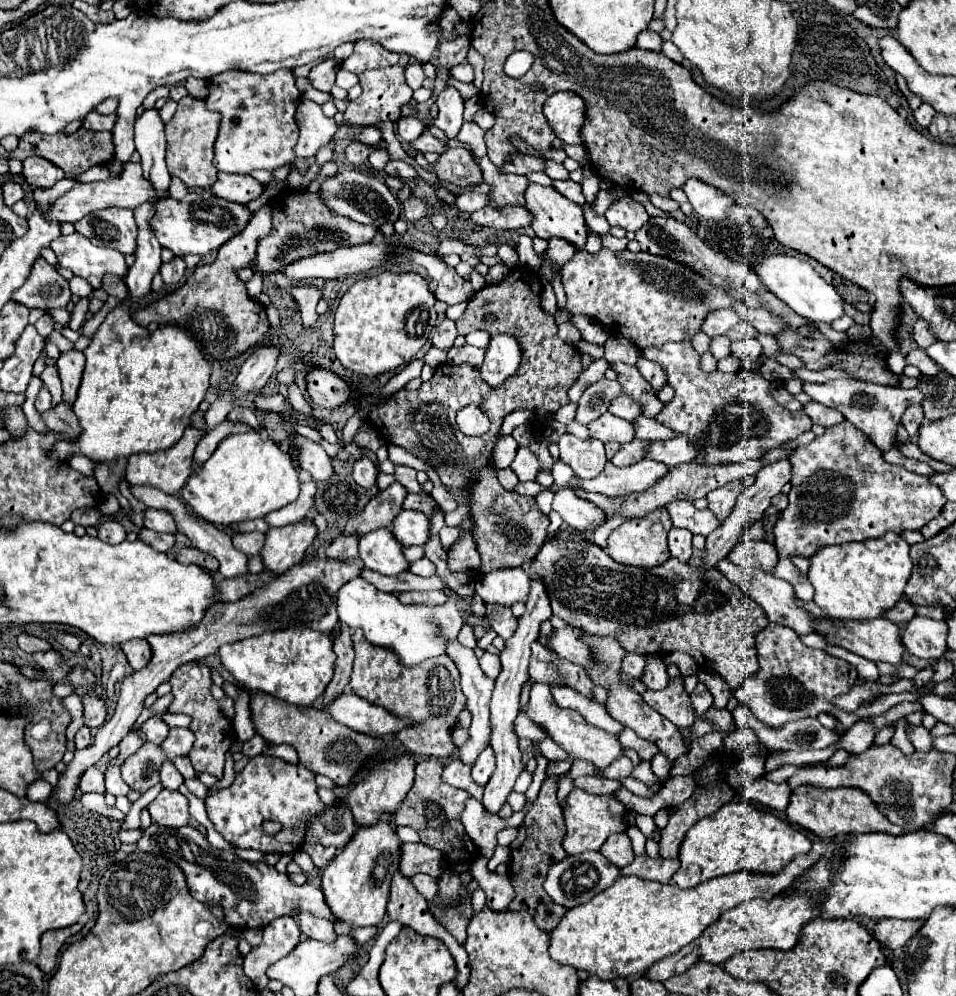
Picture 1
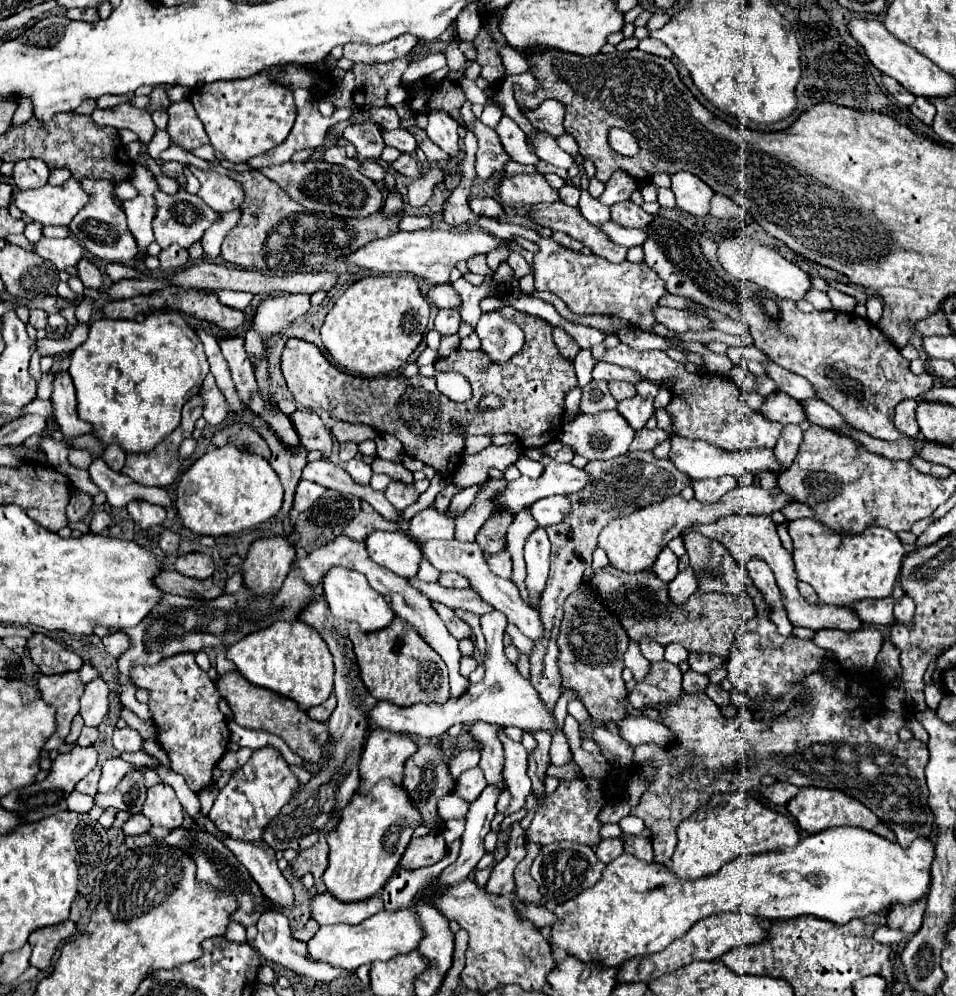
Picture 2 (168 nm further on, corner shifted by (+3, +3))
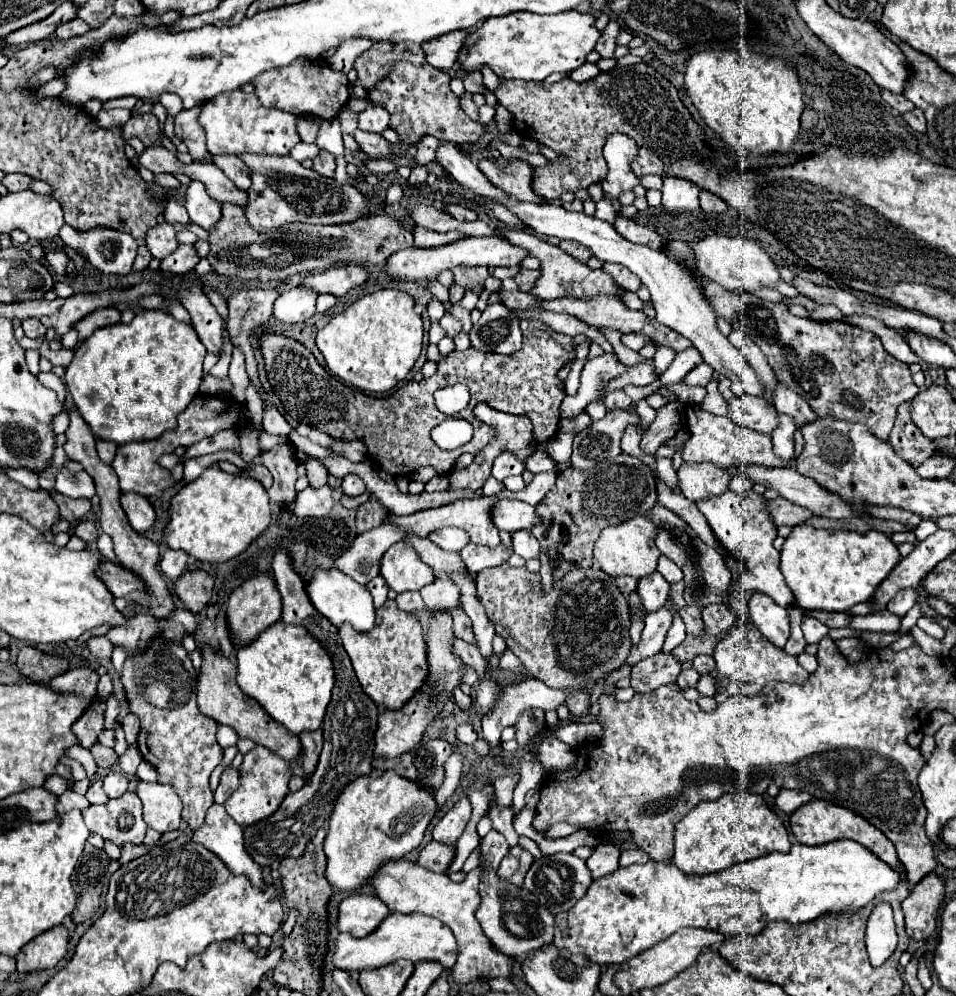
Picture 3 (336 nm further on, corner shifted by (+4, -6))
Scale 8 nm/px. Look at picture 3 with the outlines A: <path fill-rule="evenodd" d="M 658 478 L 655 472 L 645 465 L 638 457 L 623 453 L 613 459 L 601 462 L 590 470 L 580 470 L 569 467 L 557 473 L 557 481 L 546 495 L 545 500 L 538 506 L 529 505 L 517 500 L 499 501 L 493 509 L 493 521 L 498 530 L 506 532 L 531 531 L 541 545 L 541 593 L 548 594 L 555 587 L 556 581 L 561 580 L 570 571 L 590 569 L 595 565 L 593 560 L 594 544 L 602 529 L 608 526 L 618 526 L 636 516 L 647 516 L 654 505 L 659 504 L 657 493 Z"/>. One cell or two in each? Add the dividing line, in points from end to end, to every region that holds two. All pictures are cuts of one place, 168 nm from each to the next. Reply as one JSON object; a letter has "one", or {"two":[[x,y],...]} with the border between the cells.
{"A":{"two":[[536,506],[535,509],[541,516],[541,522],[530,530]]}}

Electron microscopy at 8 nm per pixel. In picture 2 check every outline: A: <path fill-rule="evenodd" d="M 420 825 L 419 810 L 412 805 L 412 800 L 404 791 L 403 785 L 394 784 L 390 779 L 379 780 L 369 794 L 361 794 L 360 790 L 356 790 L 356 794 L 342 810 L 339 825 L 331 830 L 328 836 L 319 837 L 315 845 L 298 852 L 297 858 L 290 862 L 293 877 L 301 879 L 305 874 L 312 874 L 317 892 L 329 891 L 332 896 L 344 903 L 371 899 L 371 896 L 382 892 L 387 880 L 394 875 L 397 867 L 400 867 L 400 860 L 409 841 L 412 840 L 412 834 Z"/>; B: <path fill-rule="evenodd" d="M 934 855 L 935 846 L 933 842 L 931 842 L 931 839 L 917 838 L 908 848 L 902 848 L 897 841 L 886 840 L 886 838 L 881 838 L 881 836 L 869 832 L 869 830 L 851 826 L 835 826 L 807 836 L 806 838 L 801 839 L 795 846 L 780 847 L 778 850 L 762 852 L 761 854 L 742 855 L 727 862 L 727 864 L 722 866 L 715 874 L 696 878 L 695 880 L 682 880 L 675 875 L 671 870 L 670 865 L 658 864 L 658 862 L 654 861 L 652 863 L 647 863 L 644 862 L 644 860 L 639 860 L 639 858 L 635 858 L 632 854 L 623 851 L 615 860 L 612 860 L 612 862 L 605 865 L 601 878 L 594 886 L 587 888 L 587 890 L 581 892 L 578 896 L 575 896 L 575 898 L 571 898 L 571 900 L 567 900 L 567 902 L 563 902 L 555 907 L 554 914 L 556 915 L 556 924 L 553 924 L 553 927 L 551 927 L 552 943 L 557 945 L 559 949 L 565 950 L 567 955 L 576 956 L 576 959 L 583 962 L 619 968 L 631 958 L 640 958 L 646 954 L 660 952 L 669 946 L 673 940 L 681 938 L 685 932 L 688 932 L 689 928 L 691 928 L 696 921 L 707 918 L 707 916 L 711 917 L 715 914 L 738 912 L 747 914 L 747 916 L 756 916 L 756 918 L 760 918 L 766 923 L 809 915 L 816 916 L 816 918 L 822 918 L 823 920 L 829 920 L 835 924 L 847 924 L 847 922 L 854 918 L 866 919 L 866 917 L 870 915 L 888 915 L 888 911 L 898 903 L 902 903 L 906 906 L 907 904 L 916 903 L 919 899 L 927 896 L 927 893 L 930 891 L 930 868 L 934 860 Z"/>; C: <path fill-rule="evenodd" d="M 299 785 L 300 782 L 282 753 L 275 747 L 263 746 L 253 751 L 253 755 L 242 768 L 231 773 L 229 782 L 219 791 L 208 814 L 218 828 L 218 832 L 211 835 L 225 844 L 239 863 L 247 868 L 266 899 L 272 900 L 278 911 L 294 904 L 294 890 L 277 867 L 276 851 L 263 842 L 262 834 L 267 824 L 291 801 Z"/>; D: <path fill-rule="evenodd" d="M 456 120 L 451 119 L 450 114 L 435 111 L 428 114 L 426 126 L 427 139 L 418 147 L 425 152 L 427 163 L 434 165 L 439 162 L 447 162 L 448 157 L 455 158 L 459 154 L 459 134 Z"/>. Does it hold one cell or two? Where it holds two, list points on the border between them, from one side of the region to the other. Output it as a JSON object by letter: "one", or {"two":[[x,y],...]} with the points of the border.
{"A":{"two":[[326,837],[328,845],[327,865],[321,877],[326,890]]},"B":"one","C":{"two":[[218,831],[225,831],[232,837],[249,841],[262,839]]},"D":{"two":[[428,136],[438,147],[447,157]]}}

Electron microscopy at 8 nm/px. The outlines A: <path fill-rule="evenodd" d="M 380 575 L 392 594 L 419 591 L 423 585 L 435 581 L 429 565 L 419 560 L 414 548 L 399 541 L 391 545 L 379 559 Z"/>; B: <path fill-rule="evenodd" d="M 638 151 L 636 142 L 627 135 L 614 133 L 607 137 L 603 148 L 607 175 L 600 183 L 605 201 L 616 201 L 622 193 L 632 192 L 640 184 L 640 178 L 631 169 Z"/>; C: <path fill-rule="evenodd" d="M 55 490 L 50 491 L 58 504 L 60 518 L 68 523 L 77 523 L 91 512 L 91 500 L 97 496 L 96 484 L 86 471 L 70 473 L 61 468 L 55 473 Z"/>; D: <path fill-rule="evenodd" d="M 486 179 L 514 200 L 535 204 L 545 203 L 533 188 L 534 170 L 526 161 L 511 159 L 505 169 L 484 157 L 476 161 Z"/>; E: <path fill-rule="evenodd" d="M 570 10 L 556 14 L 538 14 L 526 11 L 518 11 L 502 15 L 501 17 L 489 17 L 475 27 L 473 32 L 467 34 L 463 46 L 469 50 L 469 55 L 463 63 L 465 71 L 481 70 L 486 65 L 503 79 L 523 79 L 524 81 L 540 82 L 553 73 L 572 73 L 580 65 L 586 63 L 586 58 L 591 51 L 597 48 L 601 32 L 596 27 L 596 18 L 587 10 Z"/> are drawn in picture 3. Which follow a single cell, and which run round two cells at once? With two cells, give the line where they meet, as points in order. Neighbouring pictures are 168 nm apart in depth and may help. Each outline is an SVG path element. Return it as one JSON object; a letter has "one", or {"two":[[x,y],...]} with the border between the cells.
{"A":"one","B":"one","C":{"two":[[54,490],[58,490],[67,496],[84,497],[90,500]]},"D":"one","E":"one"}

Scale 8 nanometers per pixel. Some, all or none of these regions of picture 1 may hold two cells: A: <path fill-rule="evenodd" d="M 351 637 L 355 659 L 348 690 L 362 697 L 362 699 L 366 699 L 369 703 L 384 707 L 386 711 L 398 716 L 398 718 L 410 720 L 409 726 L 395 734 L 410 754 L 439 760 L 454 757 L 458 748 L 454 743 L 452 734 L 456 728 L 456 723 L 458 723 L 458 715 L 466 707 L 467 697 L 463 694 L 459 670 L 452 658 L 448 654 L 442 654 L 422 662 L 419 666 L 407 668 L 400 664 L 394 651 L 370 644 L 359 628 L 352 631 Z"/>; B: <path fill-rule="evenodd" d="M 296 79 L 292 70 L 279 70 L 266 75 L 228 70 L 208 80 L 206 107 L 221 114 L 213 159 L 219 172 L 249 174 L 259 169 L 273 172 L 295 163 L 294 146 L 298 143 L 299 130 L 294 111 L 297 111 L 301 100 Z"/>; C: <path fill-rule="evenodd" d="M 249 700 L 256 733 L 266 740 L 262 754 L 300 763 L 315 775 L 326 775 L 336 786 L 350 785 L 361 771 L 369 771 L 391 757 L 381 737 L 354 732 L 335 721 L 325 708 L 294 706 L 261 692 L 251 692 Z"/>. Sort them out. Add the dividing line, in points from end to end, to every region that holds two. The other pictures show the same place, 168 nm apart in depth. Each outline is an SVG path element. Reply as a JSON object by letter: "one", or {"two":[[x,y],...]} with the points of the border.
{"A":"one","B":"one","C":{"two":[[266,744],[289,744],[297,753],[299,762]]}}

